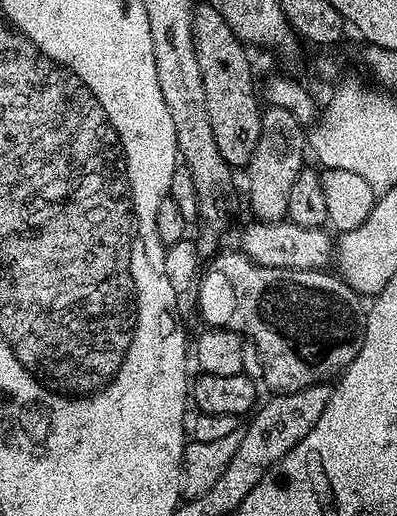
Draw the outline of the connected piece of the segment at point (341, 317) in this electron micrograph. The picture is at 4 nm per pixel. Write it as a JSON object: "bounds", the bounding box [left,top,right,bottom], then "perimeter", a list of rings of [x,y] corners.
{"bounds":[197,251,365,394],"perimeter":[[[242,251],[236,252],[235,262],[228,273],[227,261],[222,255],[216,256],[208,265],[211,266],[202,270],[197,281],[199,313],[208,317],[214,328],[232,329],[257,347],[259,361],[263,365],[262,384],[268,385],[272,394],[296,393],[305,387],[330,382],[338,378],[349,363],[353,363],[353,359],[357,359],[357,351],[361,351],[363,342],[365,305],[359,302],[362,301],[360,294],[350,289],[342,277],[323,269],[256,265]]]}

